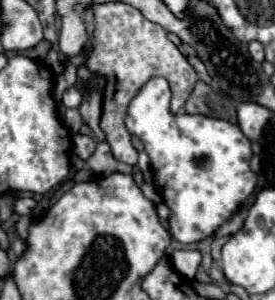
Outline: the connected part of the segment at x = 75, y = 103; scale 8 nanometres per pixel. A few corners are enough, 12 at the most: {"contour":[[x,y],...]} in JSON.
{"contour":[[67,88],[63,104],[67,108],[79,108],[81,94],[77,88]]}

